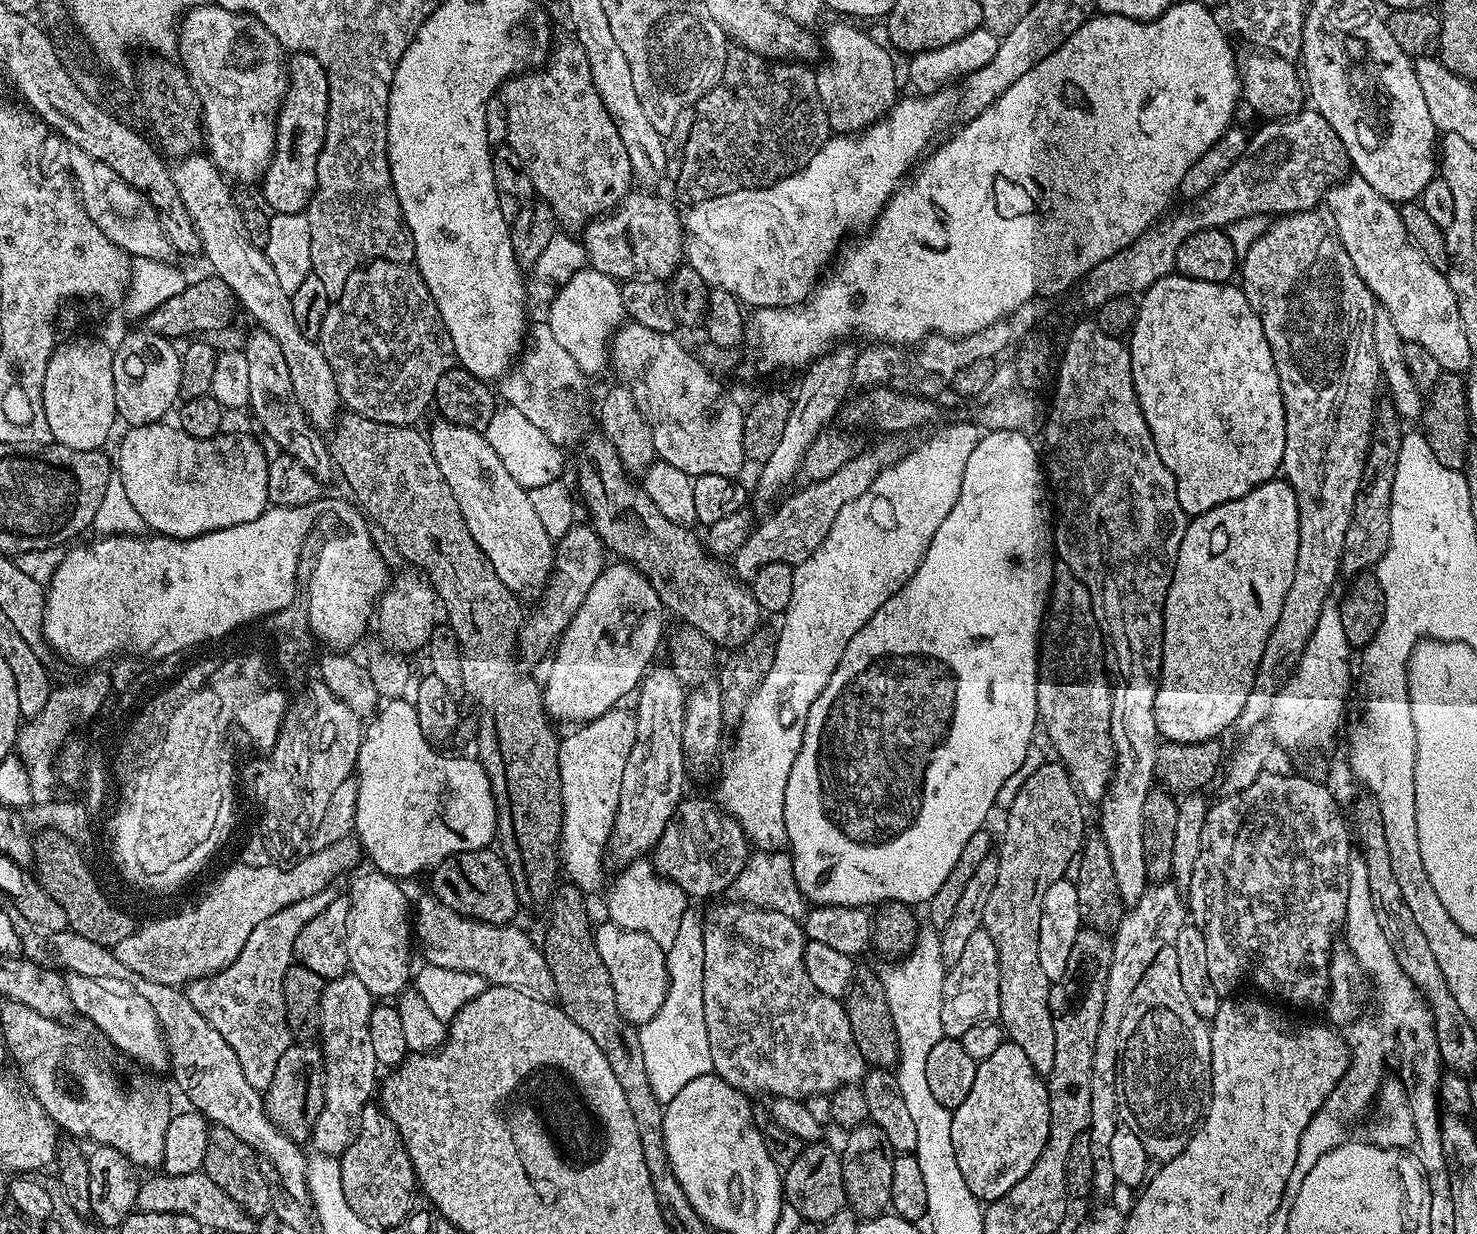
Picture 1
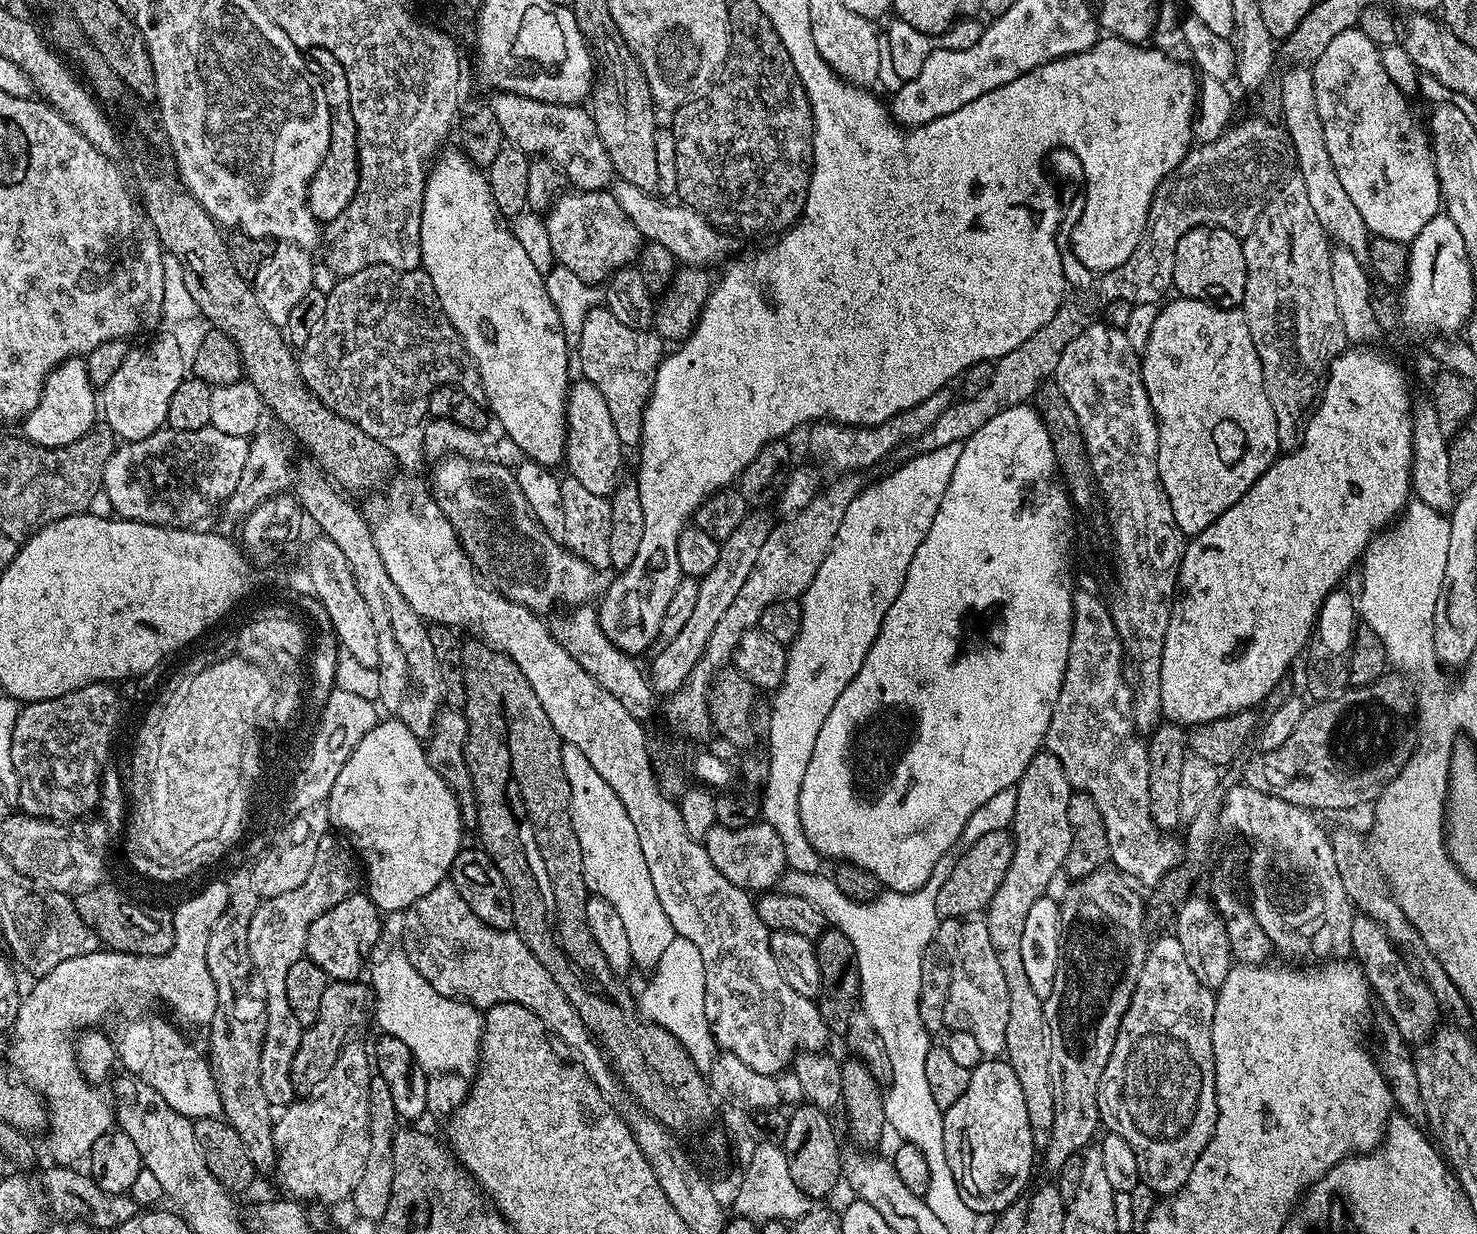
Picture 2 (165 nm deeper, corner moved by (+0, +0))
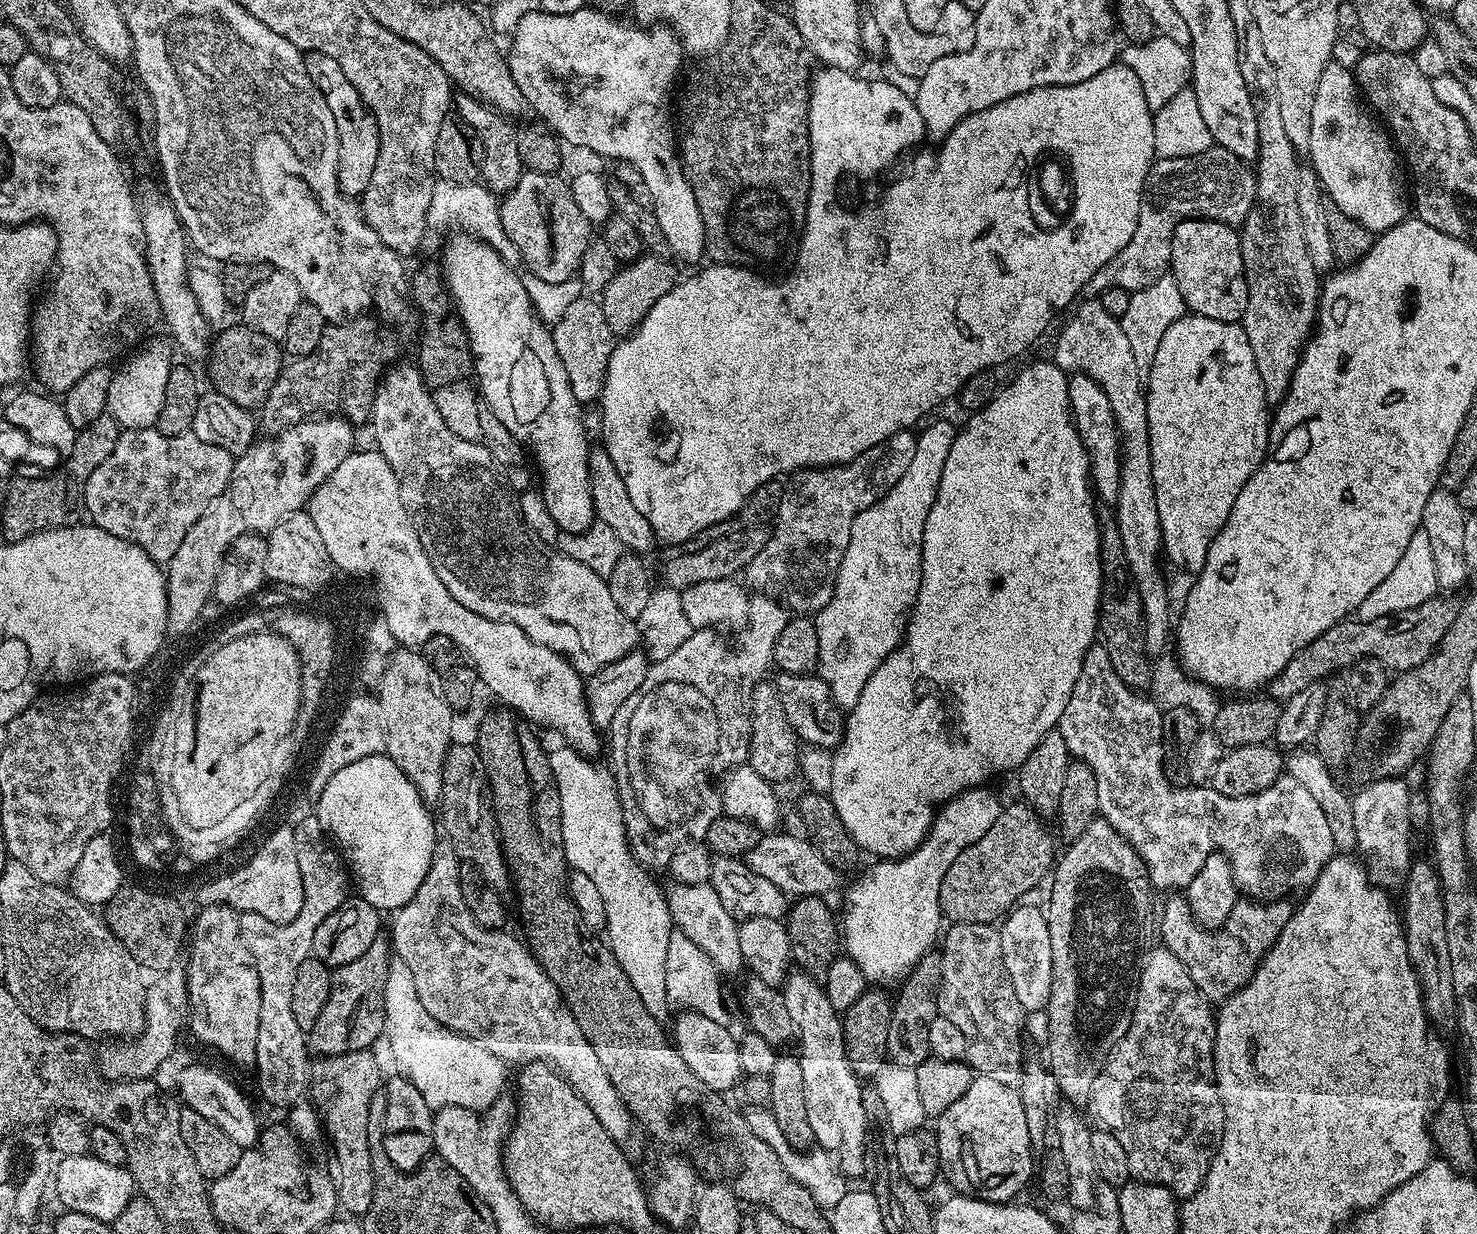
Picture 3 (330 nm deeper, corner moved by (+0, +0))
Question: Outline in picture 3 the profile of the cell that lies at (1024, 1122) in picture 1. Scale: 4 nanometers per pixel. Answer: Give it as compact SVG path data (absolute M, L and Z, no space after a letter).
M973 1075L966 1094L946 1114L935 1117L934 1124L943 1179L948 1179L959 1195L1007 1204L1019 1197L1016 1195L1027 1186L1031 1176L1033 1179L1034 1145L1030 1130L1026 1130L1022 1098L1013 1085L998 1082L998 1078Z

